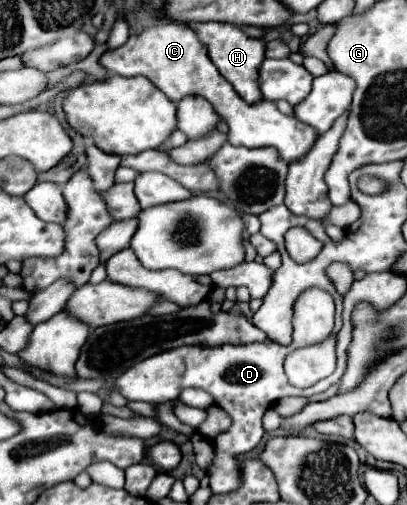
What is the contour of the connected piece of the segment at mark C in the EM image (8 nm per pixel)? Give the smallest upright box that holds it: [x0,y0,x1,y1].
[100,24,318,164]

